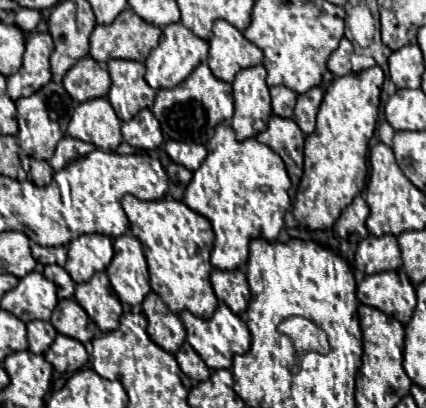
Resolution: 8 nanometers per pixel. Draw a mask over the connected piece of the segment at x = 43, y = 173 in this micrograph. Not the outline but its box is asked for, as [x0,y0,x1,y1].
[29,159,53,187]

